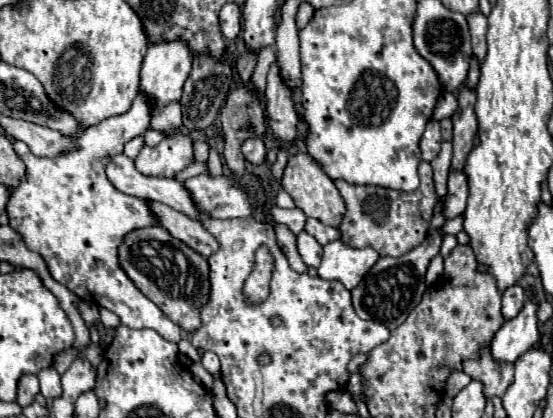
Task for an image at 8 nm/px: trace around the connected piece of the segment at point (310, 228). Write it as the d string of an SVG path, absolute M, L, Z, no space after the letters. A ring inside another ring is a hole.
M306 219L306 231L312 237L316 237L316 241L320 245L326 245L326 243L330 243L330 241L334 241L334 239L340 237L340 233L338 233L336 227L328 227L328 225L320 223L318 219Z

